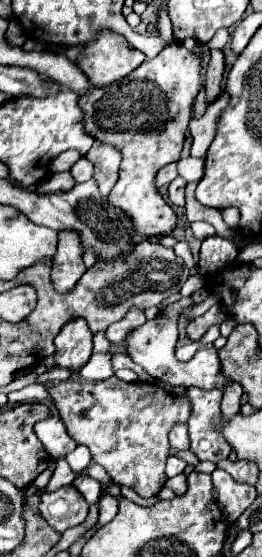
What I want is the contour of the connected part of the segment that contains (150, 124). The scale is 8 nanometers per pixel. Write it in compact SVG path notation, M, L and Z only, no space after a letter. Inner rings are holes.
M171 44L161 50L153 60L145 60L141 68L125 76L123 80L105 86L91 88L79 106L85 112L85 132L93 138L113 144L121 150L121 174L107 200L125 212L137 234L165 236L177 226L175 210L163 200L155 186L157 172L181 158L185 130L191 118L191 104L205 86L205 68L201 56L189 52L181 44ZM157 120L167 120L163 130L131 130L131 128L157 128Z

